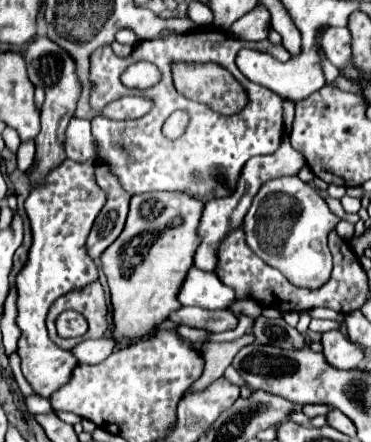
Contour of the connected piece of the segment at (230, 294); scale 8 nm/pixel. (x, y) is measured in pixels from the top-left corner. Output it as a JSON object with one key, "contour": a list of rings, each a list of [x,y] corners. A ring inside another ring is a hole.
{"contour":[[[190,267],[178,291],[178,301],[182,305],[196,305],[204,309],[226,309],[232,301],[236,301],[236,295],[230,287],[220,283],[214,273]]]}

